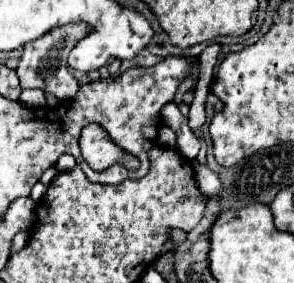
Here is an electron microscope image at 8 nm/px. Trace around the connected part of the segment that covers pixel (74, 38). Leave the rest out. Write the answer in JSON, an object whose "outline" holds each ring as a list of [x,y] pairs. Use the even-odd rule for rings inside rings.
{"outline":[[[69,23],[63,27],[55,27],[55,29],[47,31],[45,35],[41,35],[39,39],[27,43],[23,47],[23,57],[21,57],[19,67],[17,67],[21,89],[27,89],[27,87],[63,87],[63,91],[77,91],[79,85],[67,69],[67,57],[69,57],[69,51],[77,45],[77,41],[81,41],[87,35],[89,35],[89,27],[85,27],[85,23],[83,25]]]}

